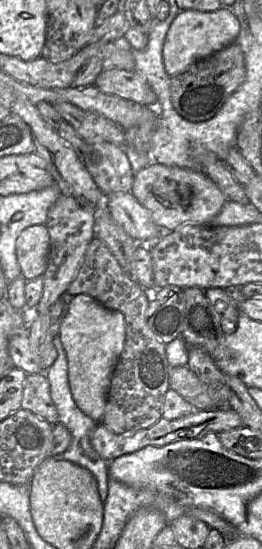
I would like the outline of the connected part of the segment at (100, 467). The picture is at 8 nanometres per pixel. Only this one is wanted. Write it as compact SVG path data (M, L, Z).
M59 335L54 338L53 344L57 351L57 358L45 374L50 384L52 401L57 408L59 419L58 424L64 425L71 434L71 443L69 447L62 454L54 457L59 457L62 460L70 461L89 470L97 480L100 499L105 503L107 499L109 482L109 462L103 460L91 445L91 434L97 423L83 413L73 399L68 379L68 362L66 352L63 348Z

